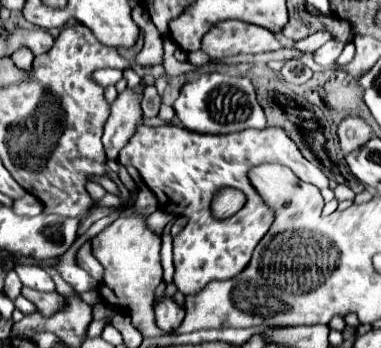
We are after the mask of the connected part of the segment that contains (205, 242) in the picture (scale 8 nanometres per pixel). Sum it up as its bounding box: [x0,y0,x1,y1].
[120,123,328,295]

